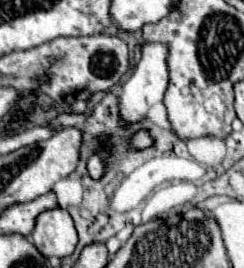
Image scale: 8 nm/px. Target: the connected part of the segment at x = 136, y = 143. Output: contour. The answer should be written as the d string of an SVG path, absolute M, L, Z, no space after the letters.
M137 130L137 132L133 132L131 138L127 138L127 144L133 150L145 150L145 148L153 146L153 138L149 136L149 130Z

